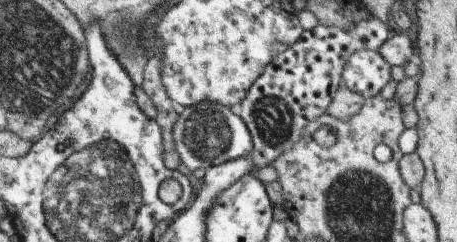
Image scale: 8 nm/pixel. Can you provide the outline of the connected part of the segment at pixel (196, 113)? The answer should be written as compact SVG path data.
M202 101L183 109L173 130L177 151L183 170L193 172L199 168L218 166L241 156L249 156L254 150L252 135L245 122L231 108Z

